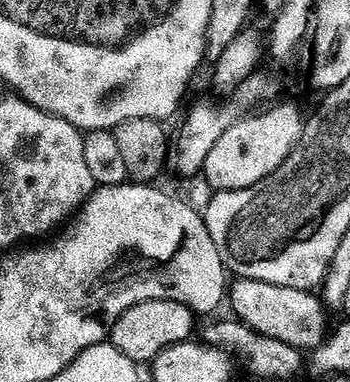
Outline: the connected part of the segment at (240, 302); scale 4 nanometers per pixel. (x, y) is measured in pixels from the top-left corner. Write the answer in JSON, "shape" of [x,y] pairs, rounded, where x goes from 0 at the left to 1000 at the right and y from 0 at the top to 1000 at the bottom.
{"shape":[[[700,728],[654,762],[654,798],[666,804],[669,825],[703,856],[751,880],[769,882],[783,898],[820,901],[834,914],[869,916],[883,882],[871,872],[906,872],[929,851],[929,809],[917,801],[920,780],[903,764],[880,757],[834,757],[797,751],[734,733]]]}

